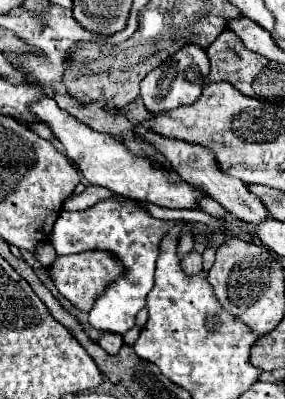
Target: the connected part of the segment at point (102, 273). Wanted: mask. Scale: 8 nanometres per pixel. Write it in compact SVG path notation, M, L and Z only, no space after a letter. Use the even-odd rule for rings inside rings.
M86 251L79 254L58 256L54 260L54 264L48 268L48 276L50 280L56 284L58 292L68 298L74 306L78 306L80 310L90 310L94 304L94 298L98 296L98 292L102 292L102 288L116 280L122 264L120 260L116 260L112 254L106 254L104 251ZM94 276L94 278L92 278Z

